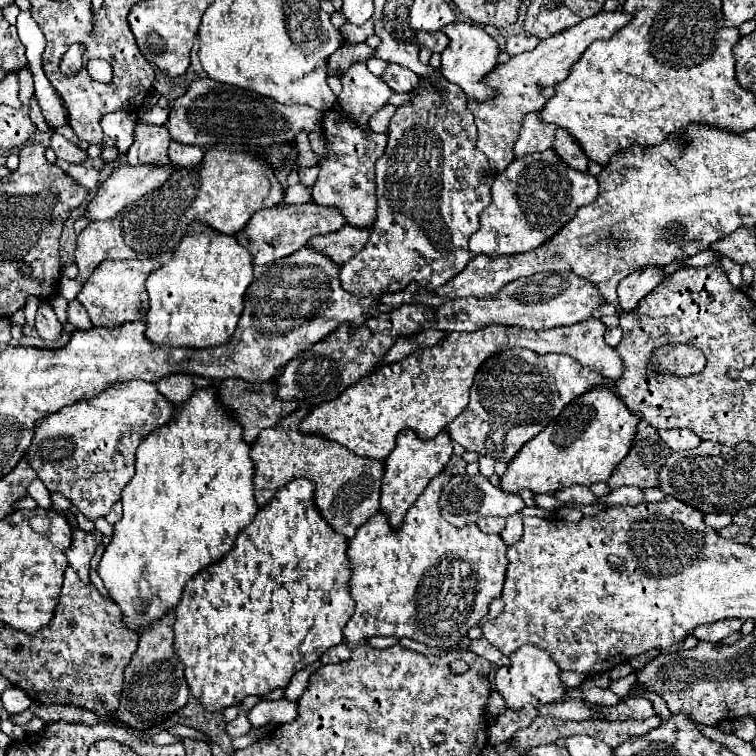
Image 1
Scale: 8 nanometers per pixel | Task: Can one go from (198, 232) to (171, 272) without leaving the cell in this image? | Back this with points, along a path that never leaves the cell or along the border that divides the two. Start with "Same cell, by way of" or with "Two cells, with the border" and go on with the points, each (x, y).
Same cell, by way of (185, 254)

